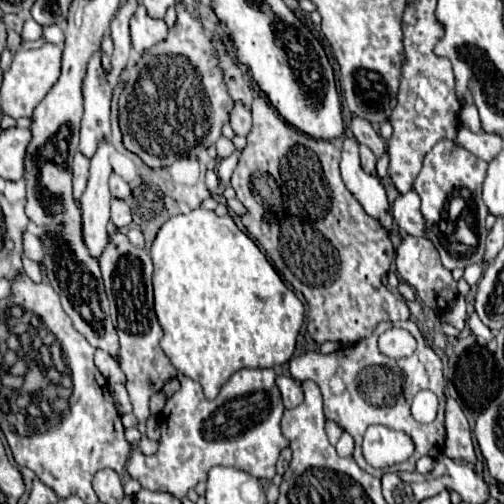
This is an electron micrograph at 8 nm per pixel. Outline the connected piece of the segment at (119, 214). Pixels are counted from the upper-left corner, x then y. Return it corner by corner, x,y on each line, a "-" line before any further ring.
111,200
111,222
121,230
131,224
131,210
123,200

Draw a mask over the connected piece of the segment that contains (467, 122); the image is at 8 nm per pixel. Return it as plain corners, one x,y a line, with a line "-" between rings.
465,106
459,112
459,118
461,118
463,126
469,128
471,132
479,132
481,130
481,122
479,122
479,114
477,114
477,108
475,106

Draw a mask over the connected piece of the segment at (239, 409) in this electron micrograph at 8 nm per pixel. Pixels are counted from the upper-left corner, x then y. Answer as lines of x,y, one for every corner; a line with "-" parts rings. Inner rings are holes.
243,368
229,378
229,382
221,388
221,392
217,394
215,400
207,400
203,396
201,386
195,380
181,376
179,382
181,382
181,388
167,400
167,404
163,408
165,412
161,414
161,420
159,420
159,428
161,428
159,450
153,456
145,456
145,454
133,450
131,458
127,460
129,476
151,492
159,492
159,490
169,492
169,494
177,496
179,500
185,498
187,490
195,488
197,482
207,480
207,472
213,466
231,466
231,468
239,468
251,476
255,476
259,480
271,480
277,474
275,462
279,458
279,452
289,444
279,428
281,414
285,408
281,402
279,388
275,384
275,372
271,368
269,370

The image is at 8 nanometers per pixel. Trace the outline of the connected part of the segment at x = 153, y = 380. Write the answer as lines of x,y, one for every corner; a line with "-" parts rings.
109,230
109,246
105,248
101,256
101,274
105,282
105,292
111,304
111,316
113,324
119,334
119,356
121,356
121,370
127,376
127,392
133,404
133,412
139,418
139,430
145,434
145,420
149,418
149,398
159,392
171,378
177,376
177,370
163,354
159,340
163,336
161,326
157,322
155,310
153,310
153,286
151,286
151,274
153,264
151,256
143,248
135,248
125,232
121,230

